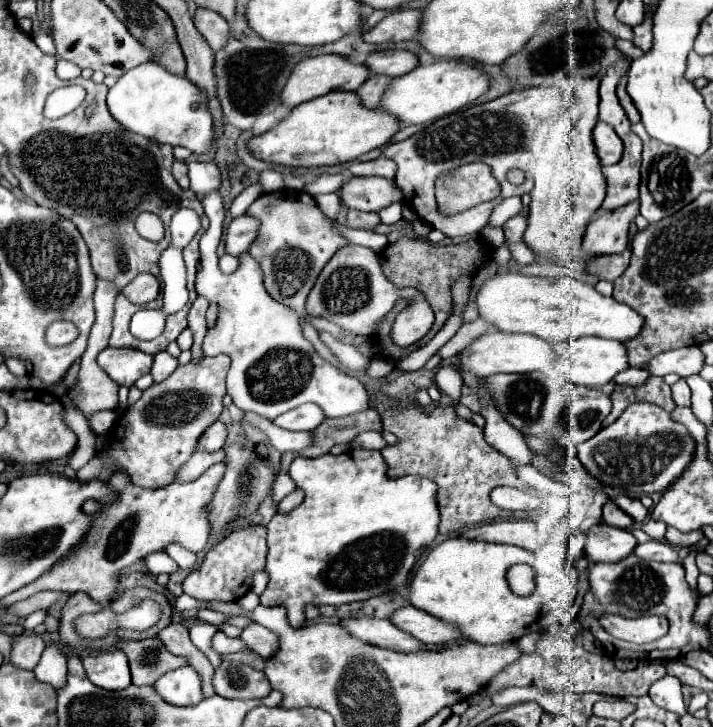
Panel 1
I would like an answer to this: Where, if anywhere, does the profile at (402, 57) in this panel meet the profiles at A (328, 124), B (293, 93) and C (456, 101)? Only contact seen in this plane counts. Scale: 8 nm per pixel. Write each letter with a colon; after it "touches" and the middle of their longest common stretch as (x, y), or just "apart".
A: apart
B: touches (368, 68)
C: touches (406, 73)

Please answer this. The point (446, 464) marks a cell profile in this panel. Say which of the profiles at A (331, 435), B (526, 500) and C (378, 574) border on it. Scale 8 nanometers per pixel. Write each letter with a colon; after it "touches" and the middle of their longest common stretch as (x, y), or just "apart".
A: touches (379, 415)
B: touches (491, 500)
C: touches (417, 475)

